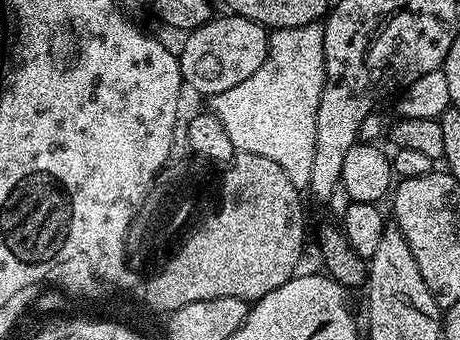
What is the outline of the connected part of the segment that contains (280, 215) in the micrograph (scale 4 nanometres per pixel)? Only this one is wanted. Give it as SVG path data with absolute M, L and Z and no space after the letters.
M238 152L229 162L232 173L228 174L225 193L225 212L201 233L201 237L193 237L189 249L149 285L150 310L158 309L162 315L173 313L179 307L187 307L187 303L199 303L207 299L234 297L250 303L258 301L263 295L275 291L275 287L283 287L298 272L297 264L305 253L305 209L301 206L302 190L275 163L275 159L267 159L258 153Z

